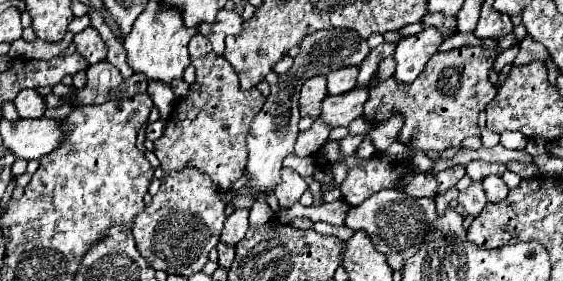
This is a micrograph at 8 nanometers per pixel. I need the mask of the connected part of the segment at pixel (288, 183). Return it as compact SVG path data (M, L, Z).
M282 168L282 182L274 188L280 208L294 206L306 188L308 188L308 184L300 178L300 174L292 172L290 168Z

